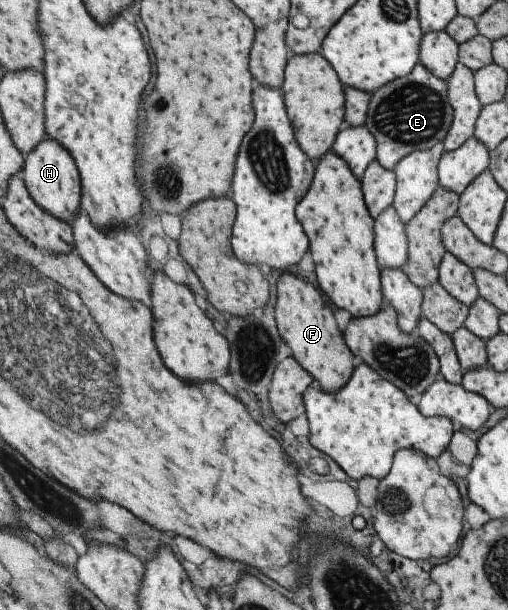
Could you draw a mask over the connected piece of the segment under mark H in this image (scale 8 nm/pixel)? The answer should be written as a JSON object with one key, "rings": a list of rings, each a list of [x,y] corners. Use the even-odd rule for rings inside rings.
{"rings":[[[44,138],[32,152],[24,155],[21,174],[32,200],[52,216],[70,223],[74,214],[80,211],[80,176],[76,164],[72,156],[56,140]]]}

